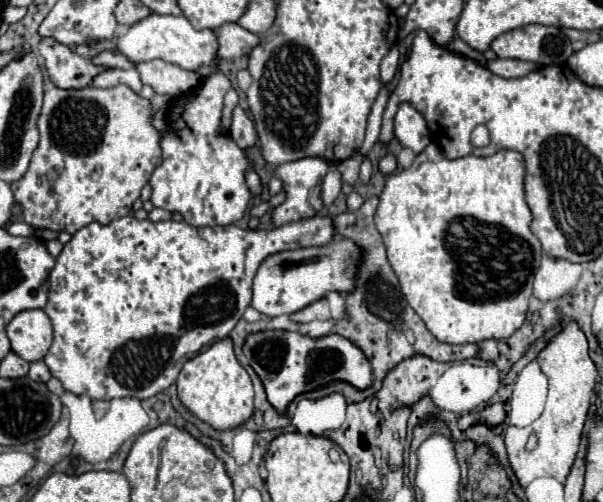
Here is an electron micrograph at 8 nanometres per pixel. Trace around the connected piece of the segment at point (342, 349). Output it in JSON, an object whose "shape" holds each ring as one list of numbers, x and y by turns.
{"shape":[[262,330,248,336,244,356,262,378,268,400,278,412,284,412,288,402,298,394,332,380,346,380,360,390,368,388,372,382,372,372,368,362,364,362,364,354,360,354,360,350,340,334,328,334,324,340,312,340,310,336,298,332]]}

